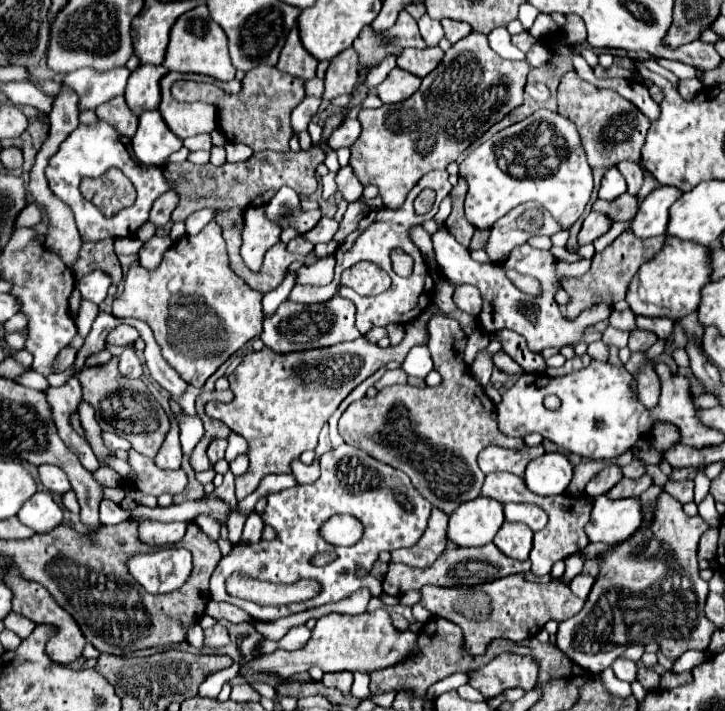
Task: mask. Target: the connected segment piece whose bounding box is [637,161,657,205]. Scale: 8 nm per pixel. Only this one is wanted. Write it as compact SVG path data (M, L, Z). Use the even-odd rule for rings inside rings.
M639 161L639 165L641 165L641 169L643 169L643 173L645 173L645 181L643 181L643 185L641 185L641 189L639 189L639 193L637 193L637 205L641 205L643 203L643 199L651 193L651 191L655 191L655 179L651 179L653 175L649 173L649 169L643 165L643 161Z

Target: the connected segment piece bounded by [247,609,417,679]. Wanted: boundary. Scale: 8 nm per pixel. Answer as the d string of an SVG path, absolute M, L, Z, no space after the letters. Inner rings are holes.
M385 609L365 611L361 615L341 615L331 613L317 621L313 629L311 641L299 651L275 651L273 655L257 657L247 665L249 673L267 671L279 675L279 679L289 679L295 673L309 671L311 667L319 667L327 671L361 671L371 673L377 669L385 669L403 661L417 645L417 633L397 631L391 625L391 617Z

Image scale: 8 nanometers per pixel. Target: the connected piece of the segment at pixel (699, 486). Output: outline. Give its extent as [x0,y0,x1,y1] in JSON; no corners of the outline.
[693,469,709,503]

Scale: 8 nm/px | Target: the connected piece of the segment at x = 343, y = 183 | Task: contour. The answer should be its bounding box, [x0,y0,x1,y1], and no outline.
[337,165,363,203]

